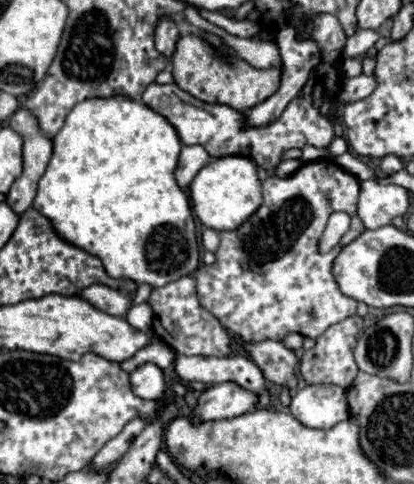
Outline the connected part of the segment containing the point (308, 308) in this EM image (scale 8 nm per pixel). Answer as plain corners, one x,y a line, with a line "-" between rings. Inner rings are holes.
322,159
322,161
302,163
302,167
296,169
296,171
294,171
292,175
288,175
288,177
278,177
278,175
268,177
268,179
262,183
264,201
262,201
262,205
258,207
258,211
256,211
248,221
244,221
238,229
234,229
234,231
222,231
222,233
220,233
220,247
218,247
218,251
214,253
214,255
216,255
216,261
214,261
212,265
200,265
200,267
198,267
198,299
200,299
200,303
202,303
234,337
242,339
244,343
260,343
260,341
266,341
266,339
282,341
282,339
284,339
286,335
290,335
290,333
300,333
300,335
304,335
304,337
318,339
318,335
322,335
330,325
334,325
334,323
338,323
338,321
354,315
354,313
356,313
356,301
340,293
340,289
338,289
338,285
336,285
336,281
334,281
334,277
332,277
332,261
334,261
334,257
338,255
338,251
340,251
344,245
348,245
354,237
358,237
358,235
364,231
364,223
362,223
362,219
358,219
358,213
356,213
358,193
360,193
360,181
358,181
354,175
350,175
344,167
340,167
334,159
-
332,211
350,213
352,223
350,223
348,233
340,239
340,243
338,243
334,249
330,249
328,253
322,253
322,251
320,251
320,237
322,237
322,233
324,233
324,229
326,229
328,217
330,217

